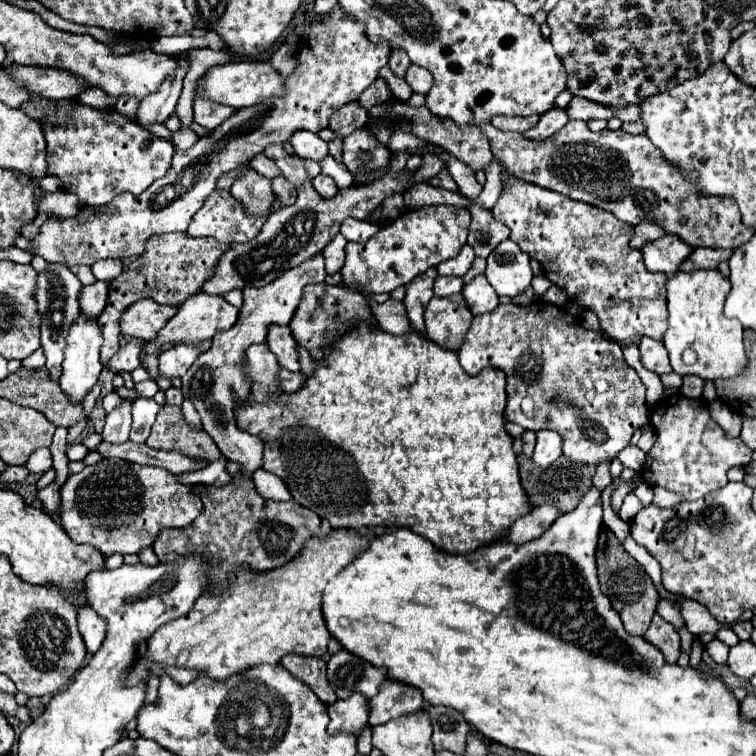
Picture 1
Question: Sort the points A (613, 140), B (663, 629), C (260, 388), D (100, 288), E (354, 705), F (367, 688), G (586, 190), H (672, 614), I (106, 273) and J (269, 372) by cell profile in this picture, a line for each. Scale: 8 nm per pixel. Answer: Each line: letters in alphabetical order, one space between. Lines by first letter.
A G
B
C J
D
E
F
H
I

